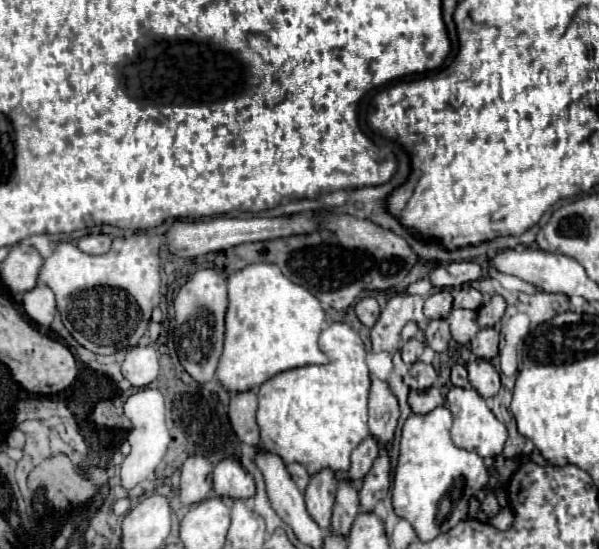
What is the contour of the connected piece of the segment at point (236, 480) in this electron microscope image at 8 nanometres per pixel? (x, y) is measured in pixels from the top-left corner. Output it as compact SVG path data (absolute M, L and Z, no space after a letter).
M229 457L215 465L213 491L221 497L249 499L255 495L255 481L253 475L245 471L237 459Z

